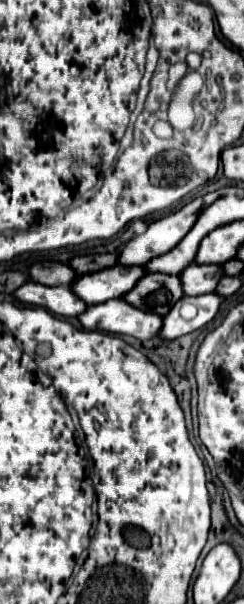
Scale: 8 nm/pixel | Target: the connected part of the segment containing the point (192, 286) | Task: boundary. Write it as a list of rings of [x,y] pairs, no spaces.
[[[190,265],[190,269],[184,269],[182,285],[186,289],[186,295],[204,295],[216,291],[218,281],[224,277],[222,265]]]

